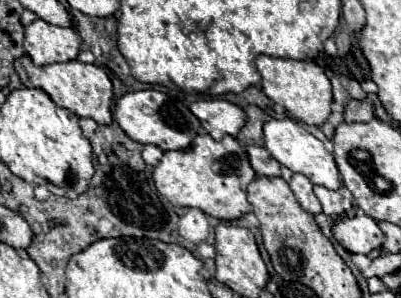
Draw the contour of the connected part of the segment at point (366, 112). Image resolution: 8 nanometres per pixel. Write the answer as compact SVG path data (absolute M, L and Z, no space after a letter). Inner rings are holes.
M351 100L345 106L345 122L369 122L373 120L373 106L367 100Z

